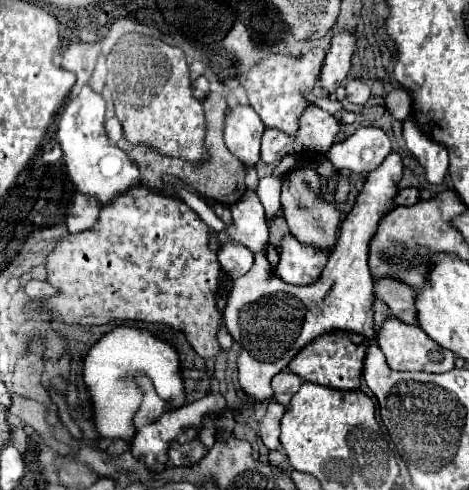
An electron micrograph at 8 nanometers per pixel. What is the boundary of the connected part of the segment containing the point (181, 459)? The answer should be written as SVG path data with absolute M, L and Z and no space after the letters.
M193 439L193 443L187 445L171 443L167 455L169 455L167 467L193 467L207 455L207 447L199 439Z

